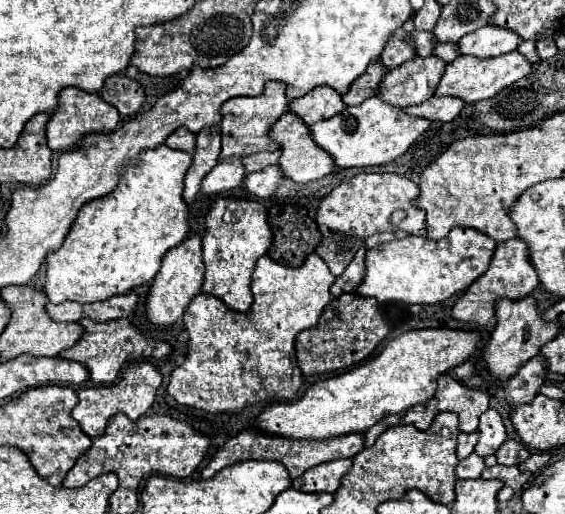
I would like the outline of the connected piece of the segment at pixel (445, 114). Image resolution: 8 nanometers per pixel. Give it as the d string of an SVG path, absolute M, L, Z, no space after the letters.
M433 95L425 103L411 105L405 111L409 115L425 117L425 119L431 119L431 121L453 121L461 113L463 107L465 107L465 103L459 97L449 97L449 95L437 97L437 95Z

